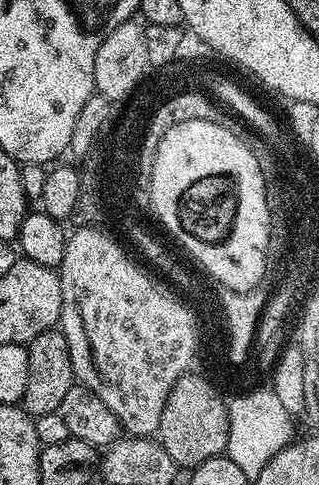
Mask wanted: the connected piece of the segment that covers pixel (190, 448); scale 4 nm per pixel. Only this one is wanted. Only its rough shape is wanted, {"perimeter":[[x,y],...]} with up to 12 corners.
{"perimeter":[[183,374],[156,435],[179,468],[228,444],[227,403]]}

